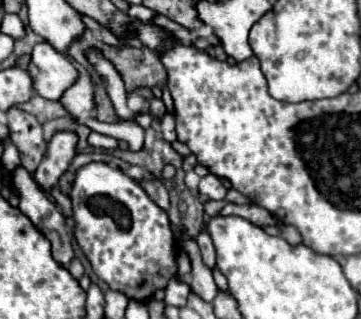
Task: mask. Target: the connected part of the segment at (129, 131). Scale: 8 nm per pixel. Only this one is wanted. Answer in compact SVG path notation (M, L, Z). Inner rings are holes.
M86 118L86 120L76 120L76 122L88 126L92 132L106 134L116 140L126 140L132 150L140 150L144 144L144 128L138 126L134 120L120 120L116 124L104 124L94 118Z

